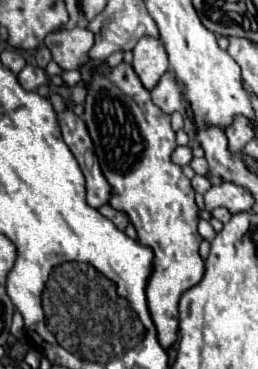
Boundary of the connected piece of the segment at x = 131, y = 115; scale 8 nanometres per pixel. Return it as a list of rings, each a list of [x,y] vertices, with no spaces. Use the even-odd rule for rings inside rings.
[[[121,63],[109,75],[105,73],[105,65],[93,75],[85,99],[85,123],[95,143],[95,153],[99,157],[101,169],[105,169],[103,175],[111,185],[109,205],[125,213],[137,231],[139,243],[153,249],[153,273],[147,283],[147,305],[151,319],[157,327],[159,343],[161,347],[169,349],[177,341],[177,333],[179,333],[179,315],[177,315],[179,297],[183,291],[197,285],[203,277],[203,259],[199,255],[201,237],[197,233],[199,217],[193,199],[195,191],[189,179],[183,175],[181,167],[171,163],[171,153],[177,147],[175,133],[171,129],[171,117],[151,103],[149,91],[141,85],[131,65]]]

